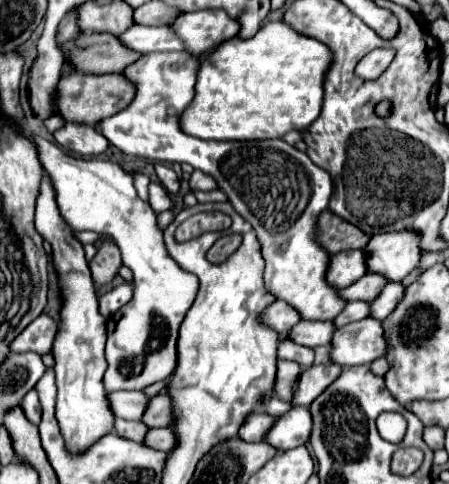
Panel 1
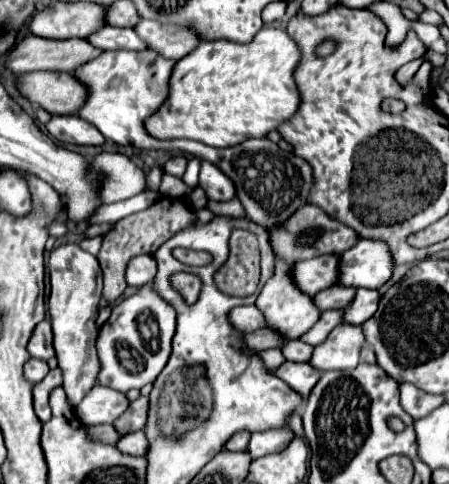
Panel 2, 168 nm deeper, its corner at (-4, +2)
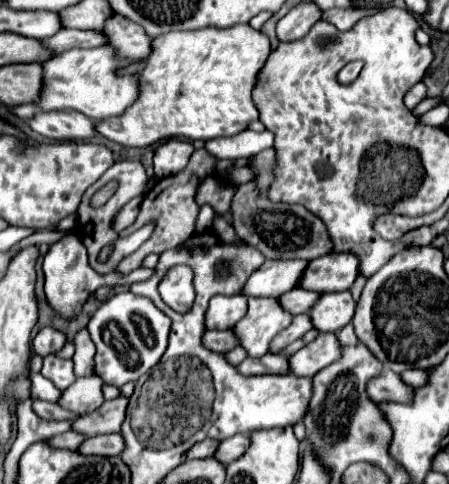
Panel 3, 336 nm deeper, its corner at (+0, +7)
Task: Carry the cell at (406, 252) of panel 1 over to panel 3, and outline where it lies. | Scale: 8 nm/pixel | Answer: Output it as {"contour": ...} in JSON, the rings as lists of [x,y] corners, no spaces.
{"contour":[[[330,252],[326,256],[320,256],[308,264],[308,272],[304,272],[304,280],[300,282],[302,288],[314,290],[314,292],[342,292],[352,288],[354,280],[360,276],[360,260],[352,252]]]}

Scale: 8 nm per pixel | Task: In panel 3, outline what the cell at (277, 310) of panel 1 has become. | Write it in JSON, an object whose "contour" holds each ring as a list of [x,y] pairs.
{"contour":[[[244,294],[236,296],[214,296],[206,310],[208,330],[228,330],[236,326],[236,320],[246,316],[248,298]]]}

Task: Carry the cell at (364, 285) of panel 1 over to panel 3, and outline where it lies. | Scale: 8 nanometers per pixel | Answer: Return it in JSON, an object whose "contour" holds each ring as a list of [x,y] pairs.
{"contour":[[[294,288],[292,292],[286,292],[284,296],[280,296],[280,304],[284,304],[284,308],[288,308],[292,314],[304,314],[314,308],[314,304],[320,300],[320,296],[322,294],[312,292],[312,290]]]}

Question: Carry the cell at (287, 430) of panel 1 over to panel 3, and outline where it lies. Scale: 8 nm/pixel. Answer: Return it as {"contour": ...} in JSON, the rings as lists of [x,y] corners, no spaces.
{"contour":[[[236,434],[236,436],[232,436],[232,438],[222,440],[222,442],[220,442],[220,448],[218,448],[218,452],[216,452],[216,458],[218,458],[220,462],[224,462],[224,464],[230,464],[230,462],[238,460],[238,458],[244,456],[244,452],[248,450],[248,444],[250,444],[248,438],[250,438],[248,434]]]}

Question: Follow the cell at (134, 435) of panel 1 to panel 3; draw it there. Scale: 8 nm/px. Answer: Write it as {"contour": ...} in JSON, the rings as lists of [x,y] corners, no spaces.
{"contour":[[[68,430],[64,434],[58,434],[58,436],[52,436],[50,438],[50,444],[56,446],[56,448],[80,448],[80,444],[84,442],[84,434],[76,432],[76,430]]]}

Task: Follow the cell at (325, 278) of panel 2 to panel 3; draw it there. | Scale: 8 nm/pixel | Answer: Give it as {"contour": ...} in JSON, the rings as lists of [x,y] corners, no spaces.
{"contour":[[[266,260],[244,286],[246,296],[282,296],[300,286],[308,260]]]}

